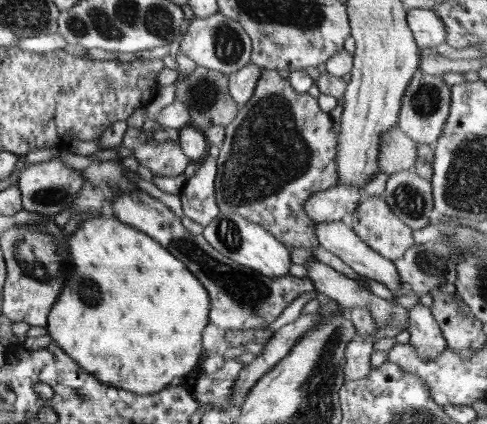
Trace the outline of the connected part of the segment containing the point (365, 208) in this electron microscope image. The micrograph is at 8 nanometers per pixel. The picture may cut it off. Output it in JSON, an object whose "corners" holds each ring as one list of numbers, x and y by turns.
{"corners":[[365,197,347,220,352,230,372,250,388,260,398,260,415,240,406,226,382,197]]}

